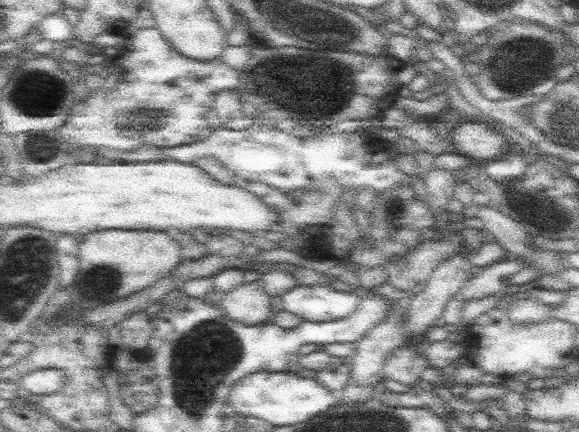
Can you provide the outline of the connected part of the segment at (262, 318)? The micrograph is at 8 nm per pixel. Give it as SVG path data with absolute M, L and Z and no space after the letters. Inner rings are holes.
M259 281L245 283L228 292L224 300L221 300L220 308L237 323L254 326L270 320L273 316L270 299Z

